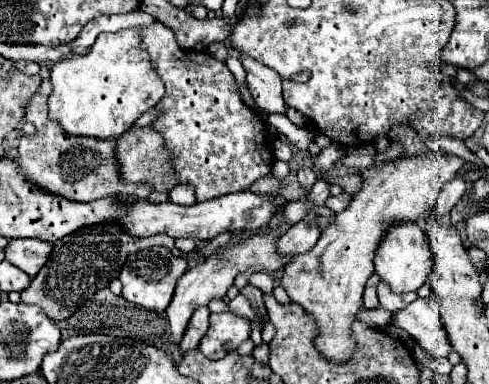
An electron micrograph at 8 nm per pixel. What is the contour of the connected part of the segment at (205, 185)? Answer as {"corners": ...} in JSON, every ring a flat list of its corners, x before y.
{"corners":[[153,22,151,26,143,28,143,48,149,52,151,62,157,68,167,88,163,100,157,104,157,108,163,108,165,112,159,118,155,118,151,126,163,134,165,144,173,154,171,164,177,170,179,182,195,184,197,202,247,190,257,178,271,172,271,164,273,164,271,136,267,134,261,116,255,114,249,106,245,106,245,102,241,100,241,94,237,92,239,86,225,62,213,58,209,52,179,48,173,30,159,22]]}

